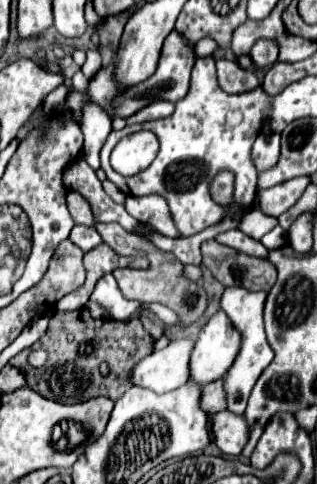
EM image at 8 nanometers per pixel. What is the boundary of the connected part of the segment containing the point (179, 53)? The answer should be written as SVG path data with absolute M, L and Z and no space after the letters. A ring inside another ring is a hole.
M172 31L172 33L166 37L166 41L164 41L164 47L162 47L162 53L160 53L160 63L158 63L158 67L156 67L156 73L154 73L152 77L148 77L146 81L136 83L136 85L132 85L132 87L120 87L120 85L116 83L116 79L114 79L116 61L118 61L118 51L114 49L114 55L112 55L108 67L100 69L100 71L90 79L86 93L80 93L80 91L76 91L76 89L72 89L72 93L70 93L68 99L66 99L64 111L62 111L60 115L54 117L54 115L42 113L36 121L26 121L26 123L20 127L16 139L18 139L18 143L20 143L20 141L24 141L34 129L44 131L44 129L50 125L52 119L56 119L56 121L60 121L60 123L74 121L74 123L80 125L80 123L82 123L82 109L84 109L86 103L96 103L96 105L100 105L100 107L106 111L106 115L108 115L110 119L116 119L116 117L128 119L130 115L134 115L136 111L144 109L146 105L150 105L150 103L154 103L154 101L170 101L170 103L176 103L176 101L184 99L186 93L188 93L188 89L190 89L190 73L192 73L192 67L194 67L196 59L198 59L198 57L196 57L196 53L194 53L194 45L190 45L190 43L184 39L184 35L180 35L178 31Z

